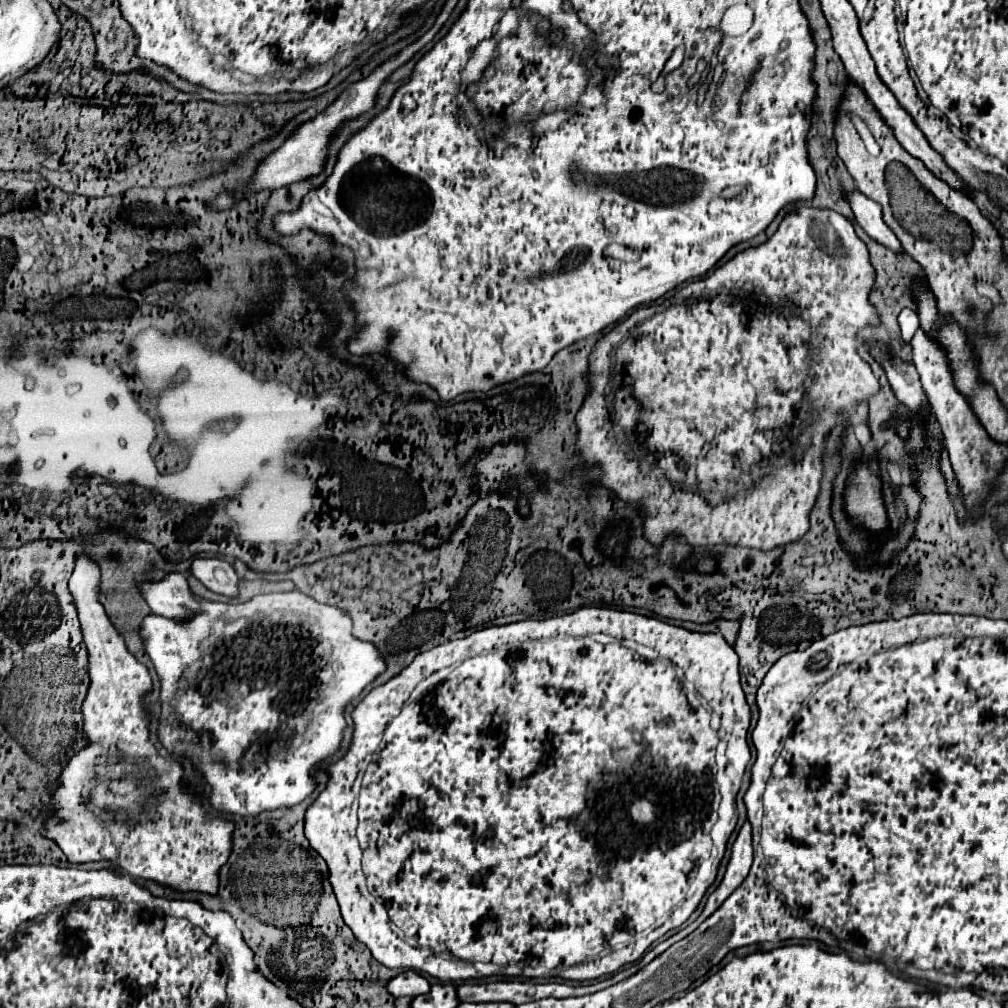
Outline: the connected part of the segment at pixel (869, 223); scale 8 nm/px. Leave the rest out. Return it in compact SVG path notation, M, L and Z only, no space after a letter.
M853 189L853 193L847 193L845 199L851 205L855 221L867 231L869 237L883 243L889 249L901 249L901 243L897 241L893 231L885 225L885 221L881 217L881 207L875 201L865 197L859 189Z

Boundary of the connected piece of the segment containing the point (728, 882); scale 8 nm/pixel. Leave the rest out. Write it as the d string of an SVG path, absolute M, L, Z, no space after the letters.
M747 821L747 823L741 827L739 835L737 835L737 841L735 841L733 851L731 851L731 861L729 861L729 865L727 865L727 873L725 873L721 885L715 889L715 893L709 895L707 905L705 905L701 917L699 917L695 923L691 923L689 927L685 927L685 929L683 929L683 935L681 935L681 931L677 933L679 939L681 939L681 937L687 937L699 923L703 923L707 917L711 917L711 915L723 905L723 901L745 881L745 877L749 875L751 863L753 863L751 825L749 825L749 821Z

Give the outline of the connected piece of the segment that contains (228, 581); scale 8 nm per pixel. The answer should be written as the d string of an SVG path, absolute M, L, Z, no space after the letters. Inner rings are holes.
M195 559L191 575L195 575L209 591L217 595L237 597L239 593L239 577L235 569L223 559Z

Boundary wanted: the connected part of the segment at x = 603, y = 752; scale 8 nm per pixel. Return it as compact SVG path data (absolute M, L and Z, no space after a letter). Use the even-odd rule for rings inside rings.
M608 606L582 607L572 614L544 620L527 619L502 626L491 625L475 631L465 639L449 640L449 643L443 643L435 649L419 653L401 673L397 673L385 685L375 687L353 709L351 717L355 727L355 733L353 733L355 739L351 741L347 753L341 759L337 759L331 765L319 765L321 771L327 771L329 779L325 789L307 807L307 813L305 813L305 837L329 867L329 883L339 901L345 925L353 931L357 941L369 947L369 951L381 965L391 969L423 971L441 981L459 981L459 979L467 981L467 979L515 973L527 978L561 977L584 982L603 975L613 975L623 965L641 959L651 943L655 943L667 931L677 929L689 919L689 915L699 907L705 891L715 881L717 867L725 855L725 843L721 843L721 849L712 851L713 841L709 833L717 819L720 822L732 822L731 825L737 824L735 798L745 775L743 773L747 769L747 763L751 759L750 748L747 745L751 709L741 691L737 667L739 667L737 653L733 651L733 647L727 645L727 641L721 635L691 633L687 629L663 623L653 617L645 617L645 615L637 615L637 613ZM419 681L429 685L429 689L423 695L409 699L405 703L405 699L411 695L415 685L420 685ZM497 703L501 705L521 703L521 705L517 707L517 711L513 711L513 715L509 715L509 721L502 721L501 717L493 711L493 705ZM711 714L721 715L718 732L711 729ZM713 759L716 759L719 768L715 774L717 786L721 781L732 781L731 790L734 795L720 795L717 792L713 773L711 773ZM637 797L645 797L655 805L655 819L647 825L633 823L629 815L629 807ZM695 865L697 865L695 881L689 883L689 873L693 871ZM389 921L397 929L401 929L405 937L404 941L397 933L391 931Z

